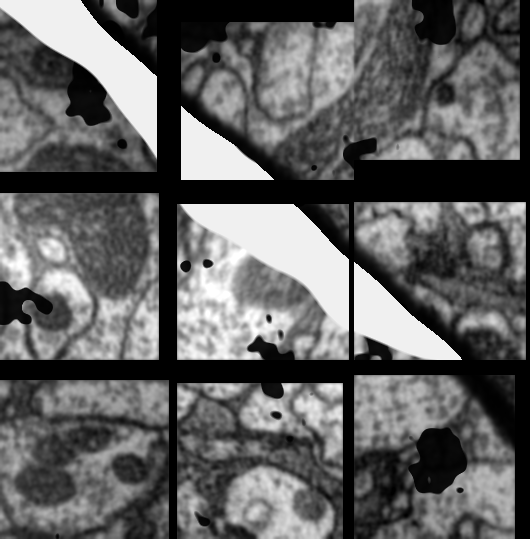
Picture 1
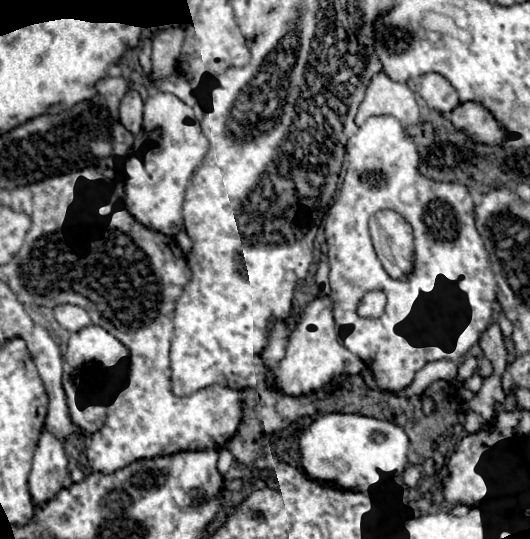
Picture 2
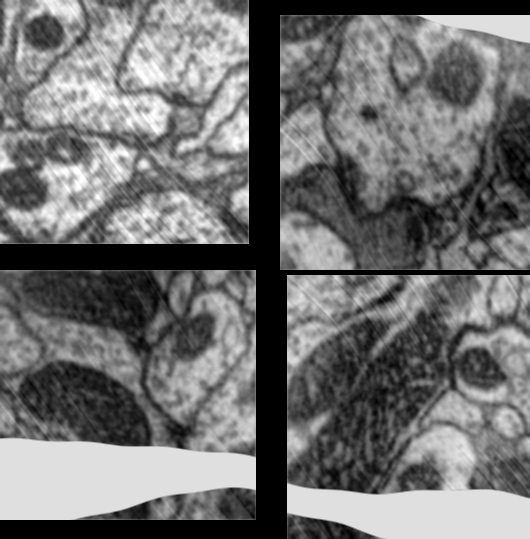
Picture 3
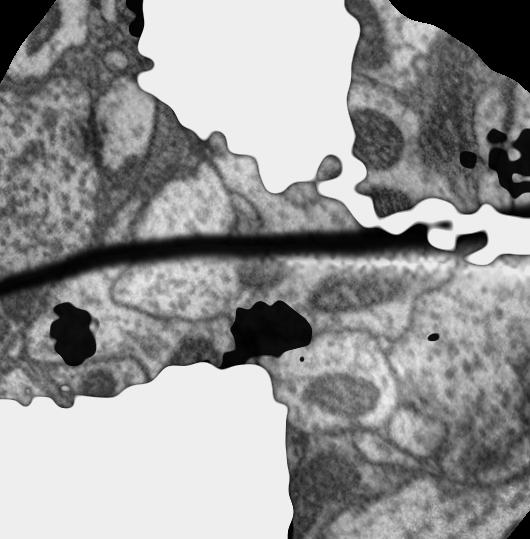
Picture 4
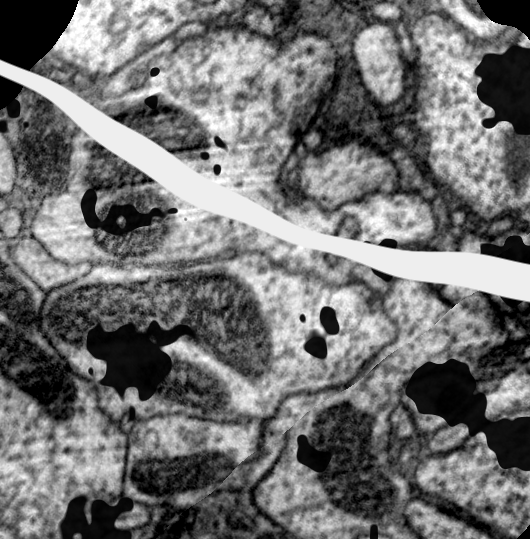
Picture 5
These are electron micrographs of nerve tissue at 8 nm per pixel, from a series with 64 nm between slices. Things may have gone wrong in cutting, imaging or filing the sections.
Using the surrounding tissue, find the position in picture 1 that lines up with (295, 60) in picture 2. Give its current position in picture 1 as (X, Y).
(351, 127)

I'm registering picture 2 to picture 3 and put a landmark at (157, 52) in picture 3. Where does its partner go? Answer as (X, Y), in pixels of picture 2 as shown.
(195, 345)

